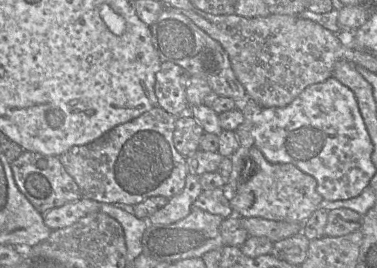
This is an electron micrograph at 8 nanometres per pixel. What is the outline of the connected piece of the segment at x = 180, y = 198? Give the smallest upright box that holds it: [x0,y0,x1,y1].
[147,174,203,225]

